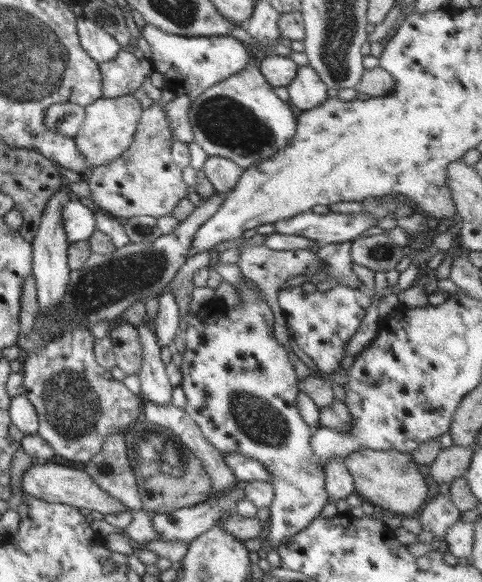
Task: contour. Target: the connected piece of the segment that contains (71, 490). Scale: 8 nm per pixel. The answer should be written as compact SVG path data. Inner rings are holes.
M52 461L38 463L30 466L21 479L21 491L28 496L40 499L44 502L60 503L70 505L75 508L86 508L90 511L99 511L106 514L117 514L122 512L132 512L130 509L110 496L108 492L100 489L88 473L84 470L64 466L63 464L55 464Z

